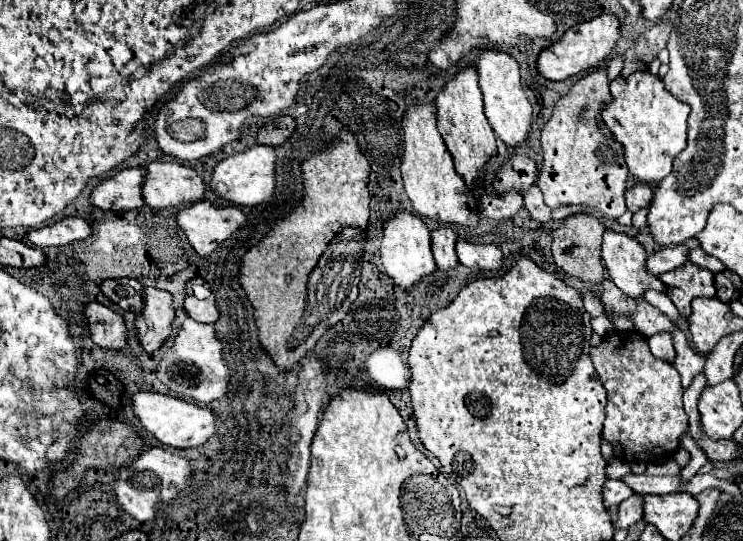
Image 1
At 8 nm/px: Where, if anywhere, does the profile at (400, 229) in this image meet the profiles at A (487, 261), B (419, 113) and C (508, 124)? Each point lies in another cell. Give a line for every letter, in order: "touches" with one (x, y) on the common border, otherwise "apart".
A: apart
B: touches (420, 216)
C: apart

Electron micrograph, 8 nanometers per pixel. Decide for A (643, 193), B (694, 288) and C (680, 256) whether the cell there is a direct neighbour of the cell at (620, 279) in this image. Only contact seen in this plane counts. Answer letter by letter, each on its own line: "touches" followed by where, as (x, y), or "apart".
A: apart
B: touches (664, 283)
C: touches (648, 267)

